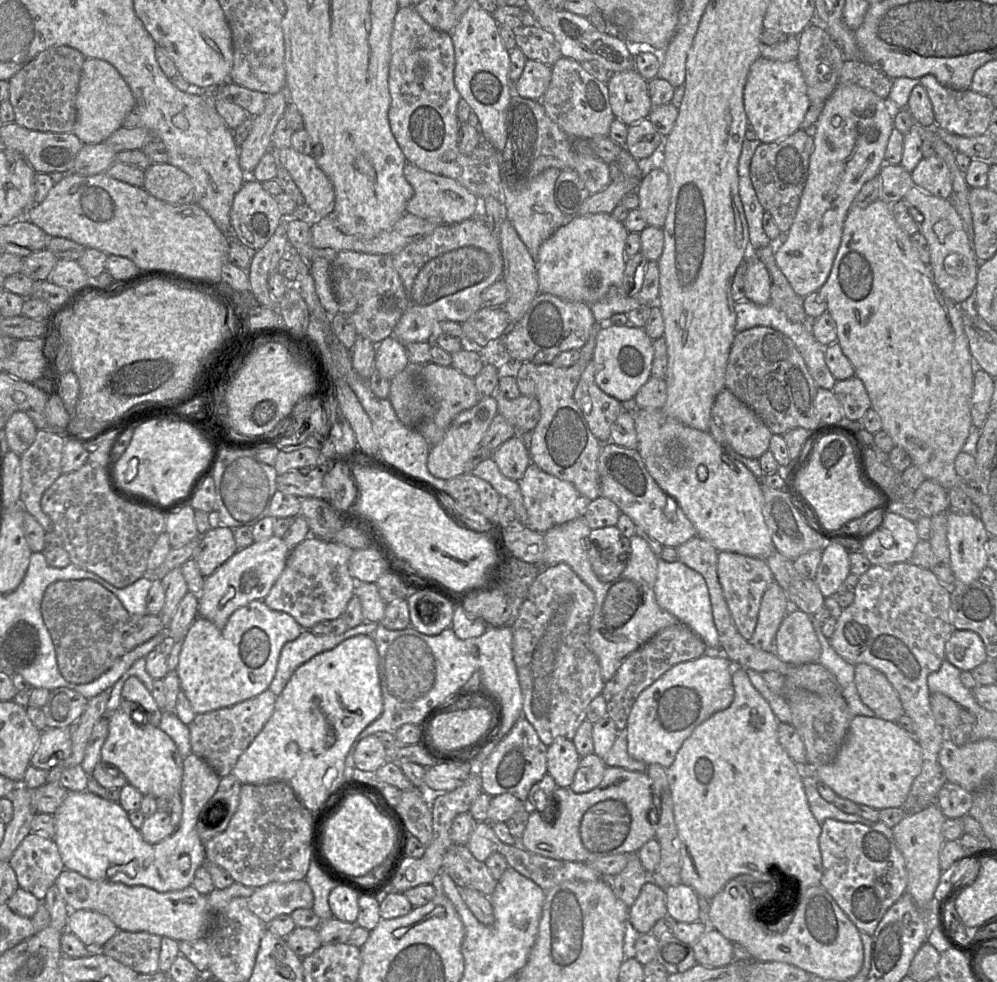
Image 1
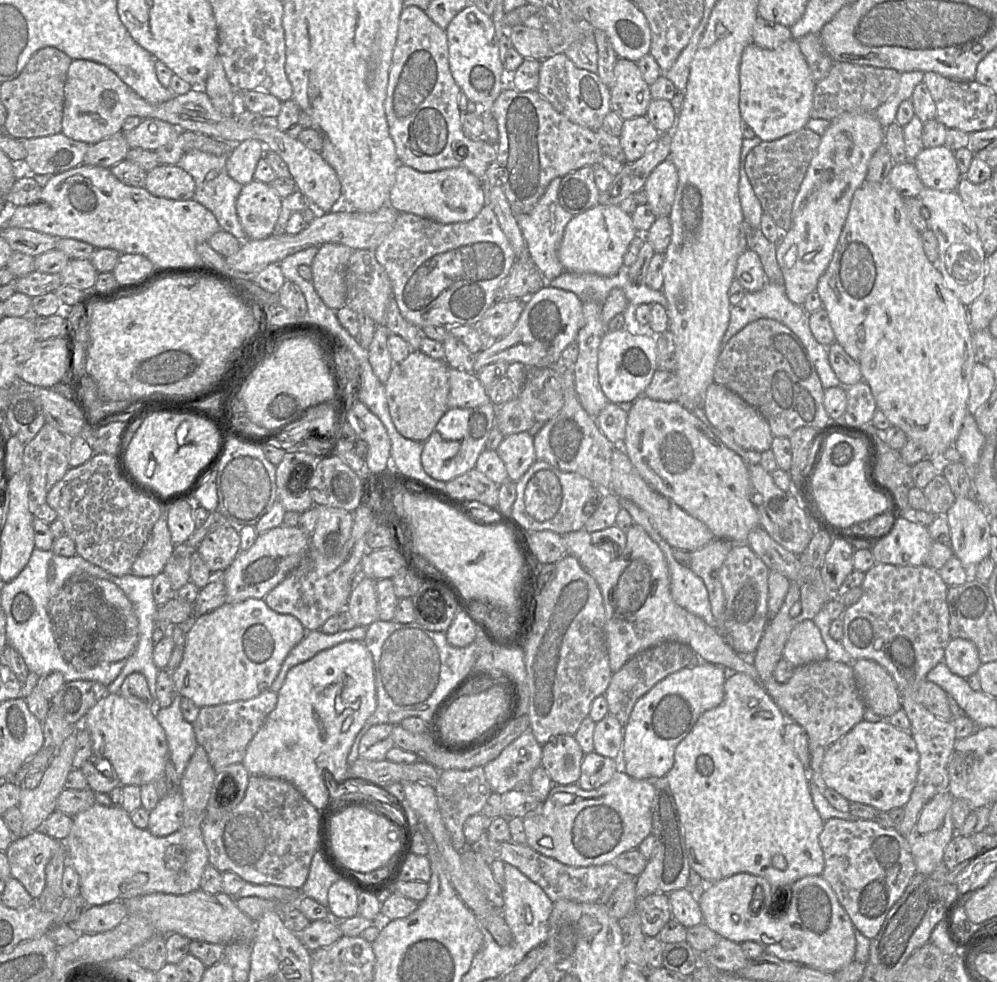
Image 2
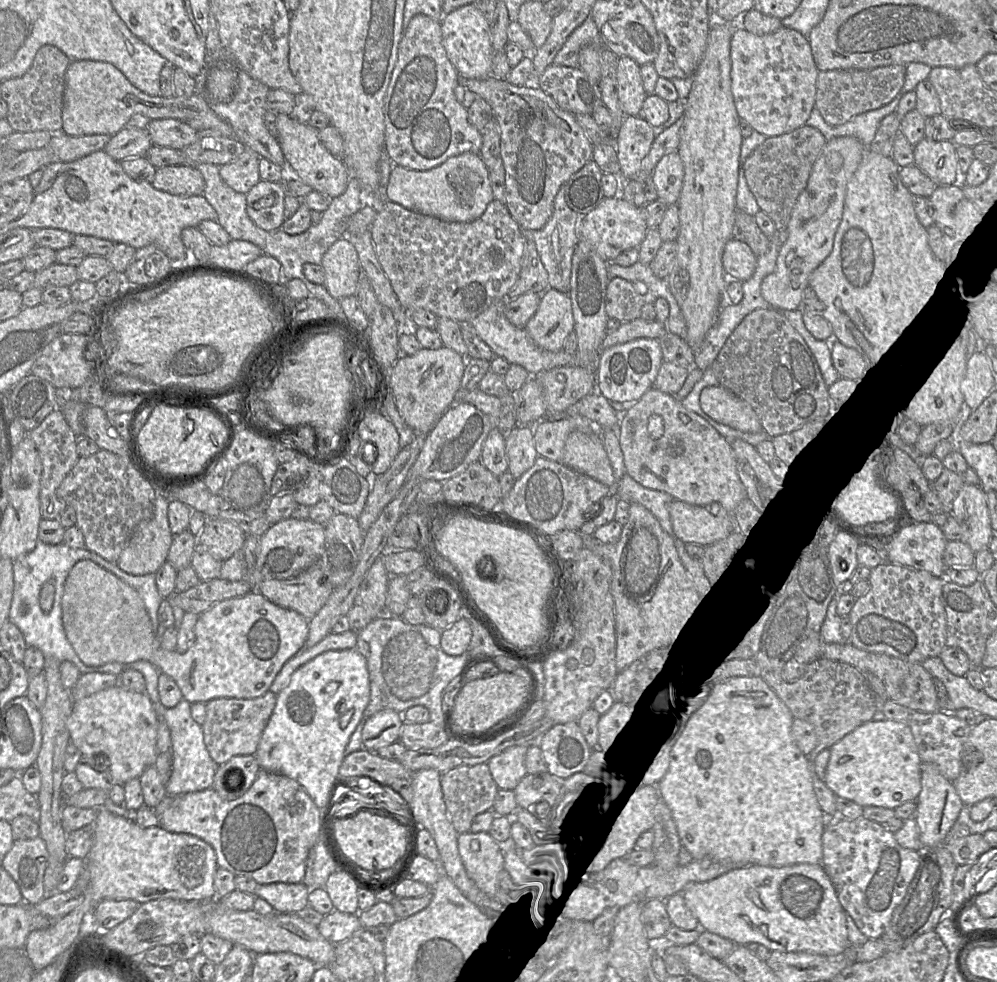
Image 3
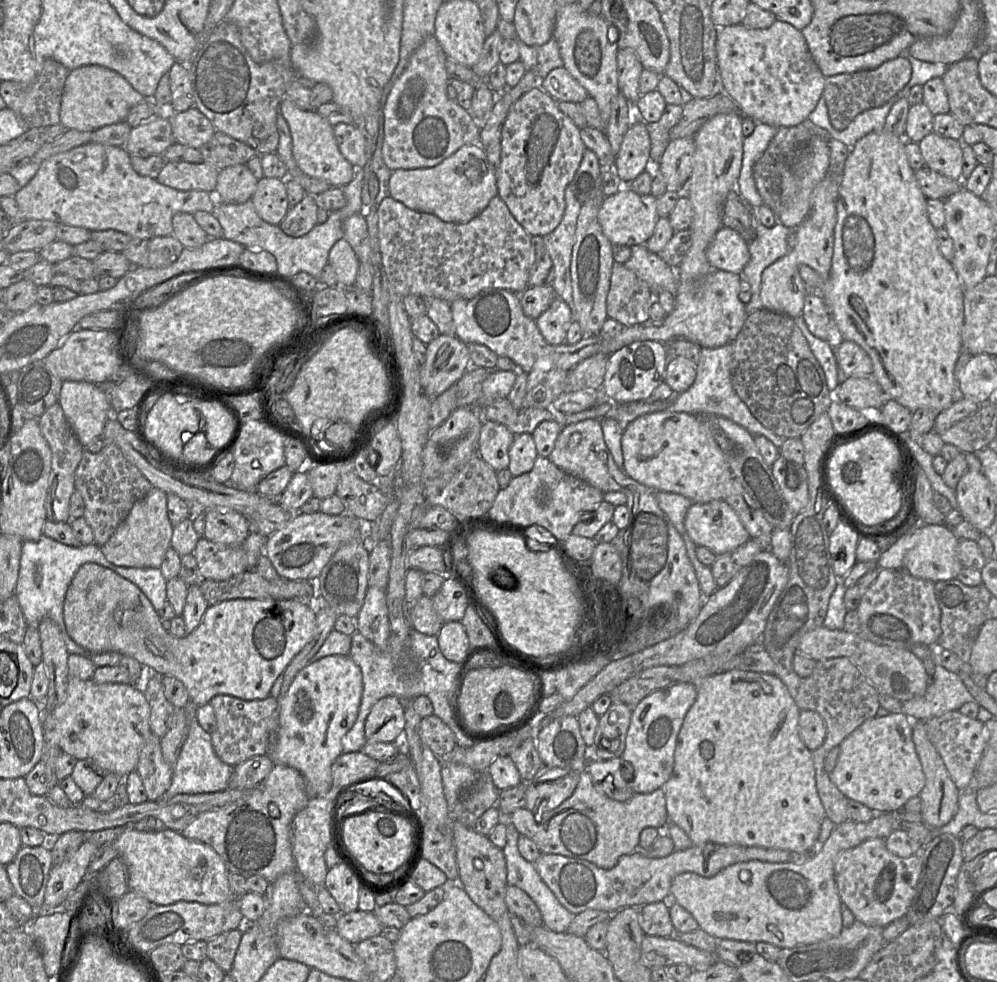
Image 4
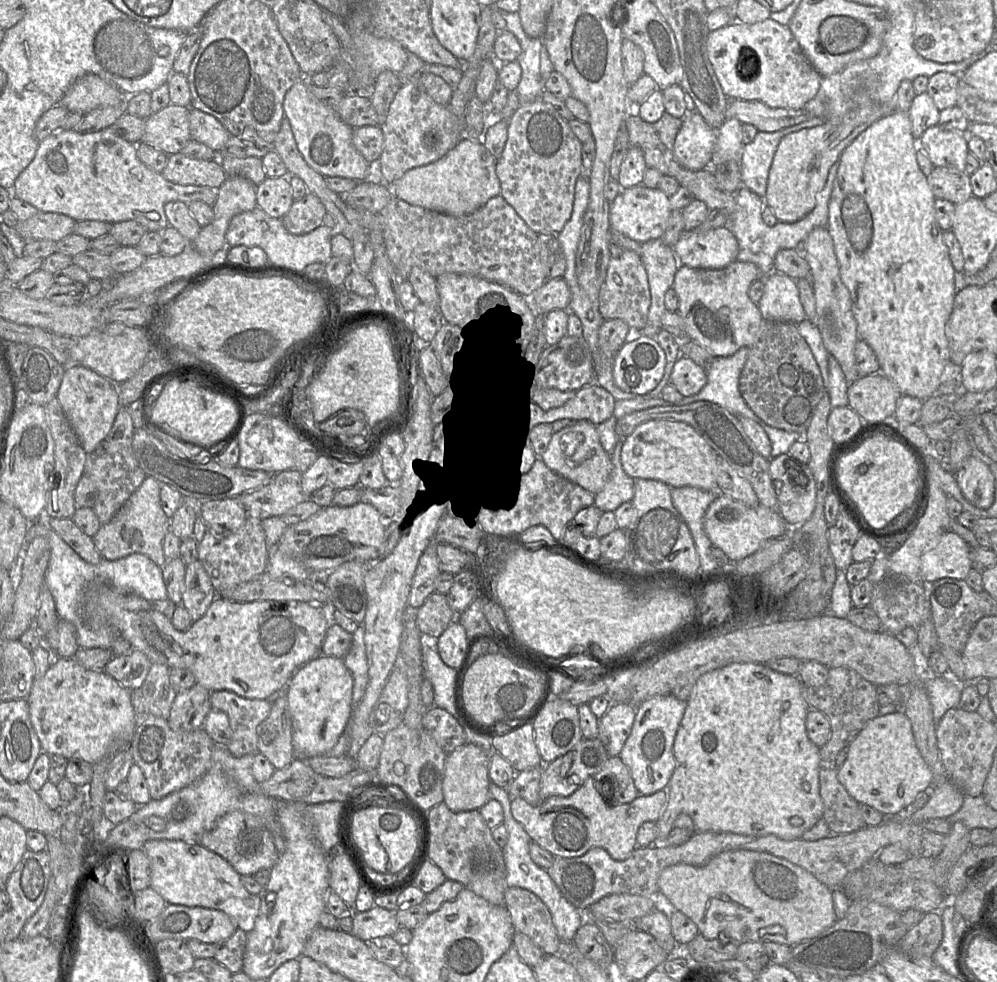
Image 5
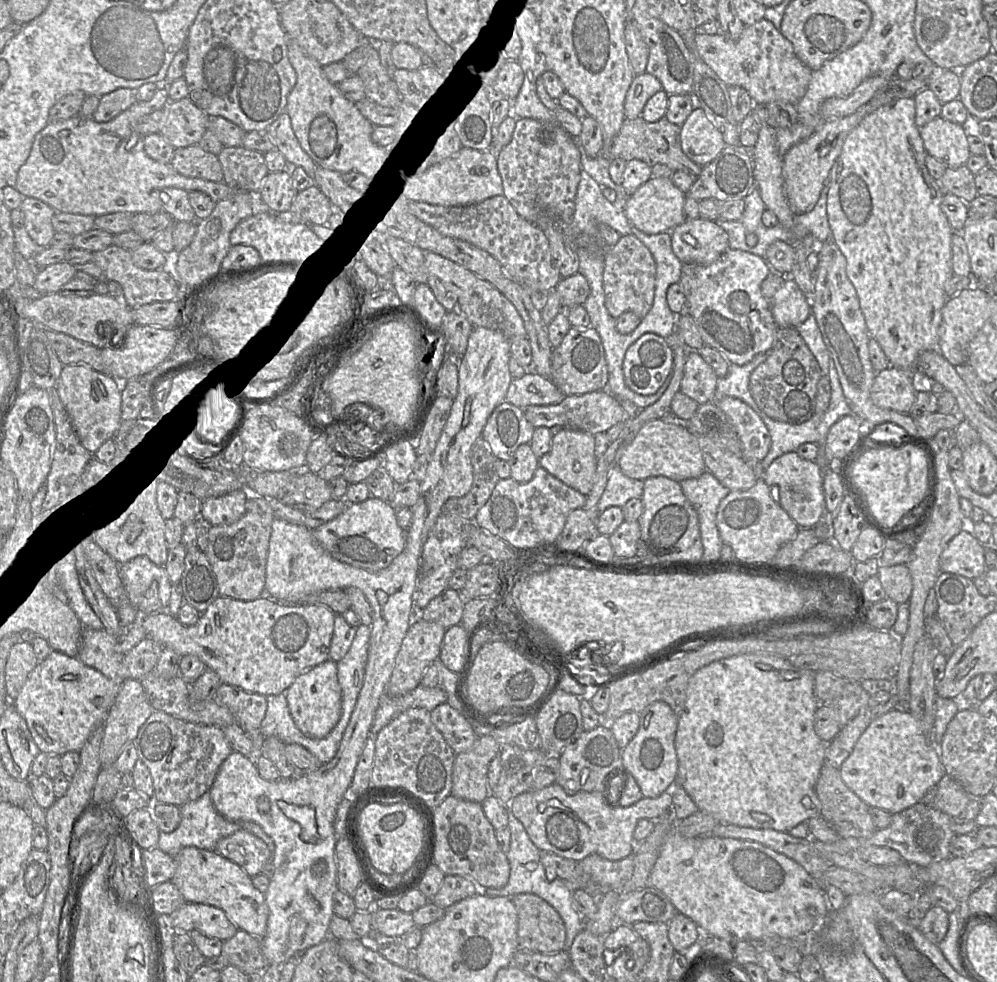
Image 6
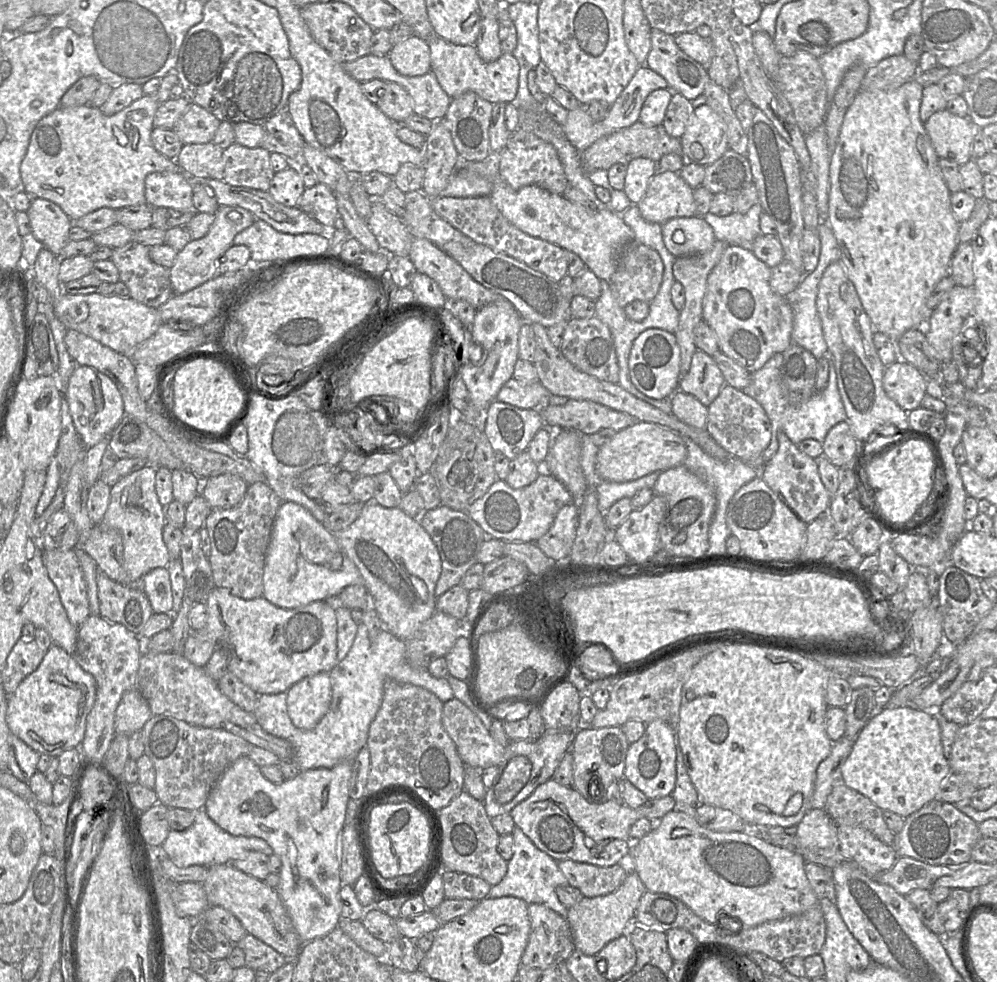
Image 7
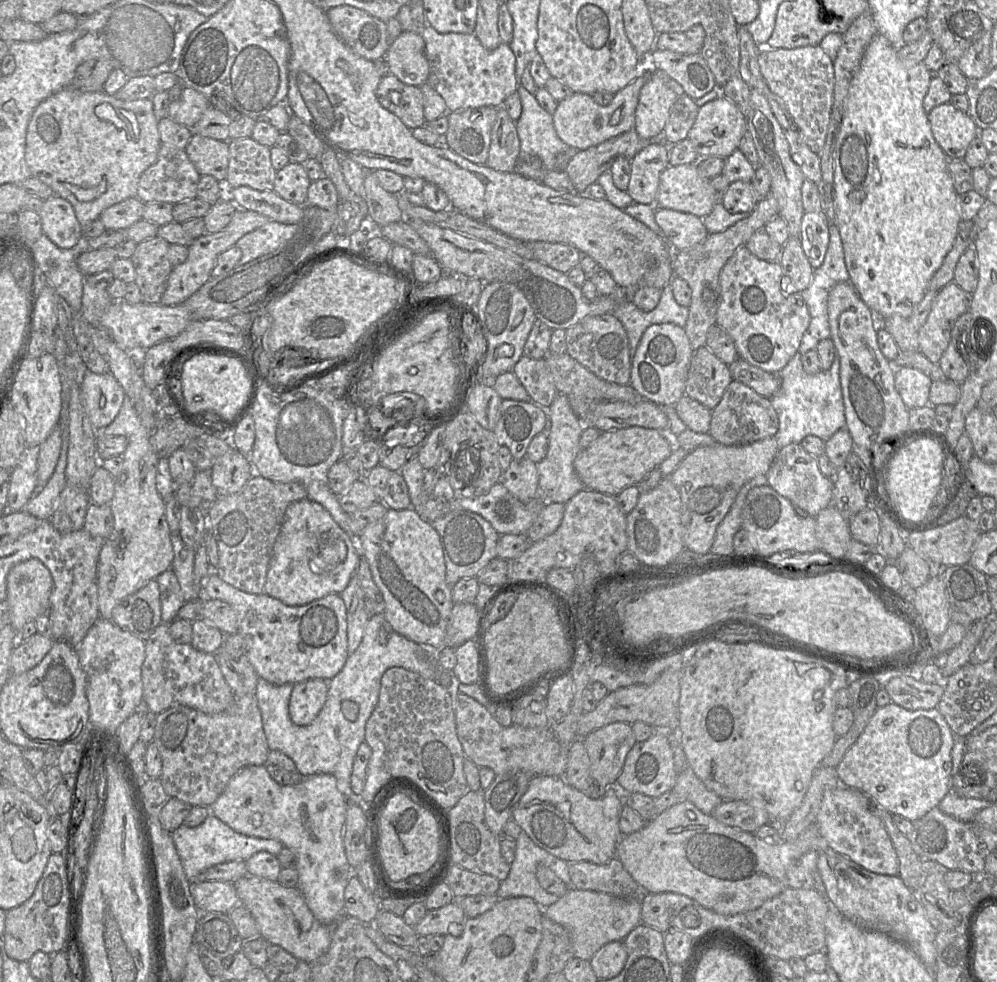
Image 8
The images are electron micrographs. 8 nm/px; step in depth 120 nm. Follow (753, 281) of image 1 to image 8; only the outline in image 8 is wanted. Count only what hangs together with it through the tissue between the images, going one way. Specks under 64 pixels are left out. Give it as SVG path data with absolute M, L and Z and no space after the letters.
M655 208L654 215L663 237L675 251L699 244L709 235L702 218L694 214L667 208Z

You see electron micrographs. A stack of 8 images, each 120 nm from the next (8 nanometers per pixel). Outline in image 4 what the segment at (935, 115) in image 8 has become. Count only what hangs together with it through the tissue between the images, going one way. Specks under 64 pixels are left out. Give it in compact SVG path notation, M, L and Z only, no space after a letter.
M935 132L926 135L919 147L926 167L953 180L962 180L963 142Z

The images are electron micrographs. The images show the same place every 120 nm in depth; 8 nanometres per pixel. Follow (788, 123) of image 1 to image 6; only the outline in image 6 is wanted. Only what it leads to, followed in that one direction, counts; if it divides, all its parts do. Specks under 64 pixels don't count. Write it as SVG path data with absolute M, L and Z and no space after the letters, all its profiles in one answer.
M765 18L751 26L745 26L736 41L722 33L709 35L699 30L695 43L699 56L715 74L727 86L744 88L755 105L775 101L787 101L796 105L807 92L813 71L796 56L792 43Z

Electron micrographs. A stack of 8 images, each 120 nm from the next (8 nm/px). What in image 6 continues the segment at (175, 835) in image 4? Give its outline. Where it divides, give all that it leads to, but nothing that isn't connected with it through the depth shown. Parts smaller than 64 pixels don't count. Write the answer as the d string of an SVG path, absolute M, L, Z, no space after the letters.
M194 846L182 848L173 858L176 870L170 881L175 884L186 902L217 907L225 912L239 930L259 939L265 935L269 915L265 894L254 887L251 877L240 866L215 850Z

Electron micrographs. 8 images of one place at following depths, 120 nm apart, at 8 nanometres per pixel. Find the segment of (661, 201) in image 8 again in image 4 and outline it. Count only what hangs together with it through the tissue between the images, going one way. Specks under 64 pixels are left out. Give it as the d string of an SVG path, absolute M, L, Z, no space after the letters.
M625 184L617 193L603 199L598 212L602 232L613 246L632 247L645 244L653 235L656 223L660 218L656 202L657 198L653 195L639 195Z

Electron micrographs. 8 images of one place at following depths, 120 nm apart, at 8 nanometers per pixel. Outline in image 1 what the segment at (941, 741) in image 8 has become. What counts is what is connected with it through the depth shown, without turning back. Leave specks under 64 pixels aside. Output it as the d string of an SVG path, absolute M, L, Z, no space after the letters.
M854 716L835 759L827 765L811 769L816 778L839 797L876 810L903 808L912 784L922 769L922 749L915 737L896 722Z

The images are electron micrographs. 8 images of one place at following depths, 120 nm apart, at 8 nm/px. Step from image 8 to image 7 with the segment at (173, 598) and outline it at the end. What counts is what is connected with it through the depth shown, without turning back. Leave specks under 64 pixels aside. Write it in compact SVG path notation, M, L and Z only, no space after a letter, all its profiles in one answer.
M167 567L155 568L141 580L154 613L172 613L173 596L170 574Z

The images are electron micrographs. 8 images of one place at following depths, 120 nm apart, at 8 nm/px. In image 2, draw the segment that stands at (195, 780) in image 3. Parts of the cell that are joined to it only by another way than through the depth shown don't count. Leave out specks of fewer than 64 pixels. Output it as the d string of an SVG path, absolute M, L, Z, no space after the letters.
M175 695L170 706L155 708L156 718L164 729L169 748L169 758L176 774L182 777L198 744L191 723L187 722L180 708L181 696Z

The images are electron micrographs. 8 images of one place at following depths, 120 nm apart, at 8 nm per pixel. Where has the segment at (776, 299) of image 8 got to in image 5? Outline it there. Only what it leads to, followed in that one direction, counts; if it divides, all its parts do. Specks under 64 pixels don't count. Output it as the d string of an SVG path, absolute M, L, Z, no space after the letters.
M735 260L721 269L680 265L672 288L679 299L678 314L685 323L686 336L705 347L714 357L726 357L742 347L750 347L763 317L757 304L748 296L750 285L762 276L752 262Z

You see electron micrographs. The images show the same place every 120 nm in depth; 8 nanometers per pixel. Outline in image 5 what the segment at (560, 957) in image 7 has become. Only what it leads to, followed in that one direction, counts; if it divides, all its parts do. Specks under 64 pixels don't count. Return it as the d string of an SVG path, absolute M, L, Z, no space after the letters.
M506 888L505 906L516 933L527 935L545 955L558 955L560 939L547 906L533 892Z

